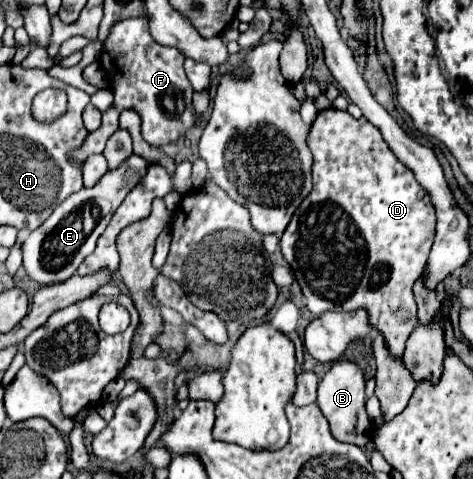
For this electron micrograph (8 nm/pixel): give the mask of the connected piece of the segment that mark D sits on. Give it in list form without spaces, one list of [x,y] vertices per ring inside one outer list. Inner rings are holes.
[[[338,109],[320,111],[312,123],[308,145],[314,155],[314,189],[300,203],[282,235],[282,255],[302,287],[306,307],[314,315],[364,307],[374,329],[380,329],[388,341],[390,353],[400,357],[406,339],[418,321],[412,285],[416,277],[422,275],[422,267],[426,265],[432,247],[436,229],[434,205],[414,173],[402,161],[392,157],[392,151],[384,145],[384,137],[380,137],[380,129],[376,129],[366,117],[354,119],[348,111]]]

